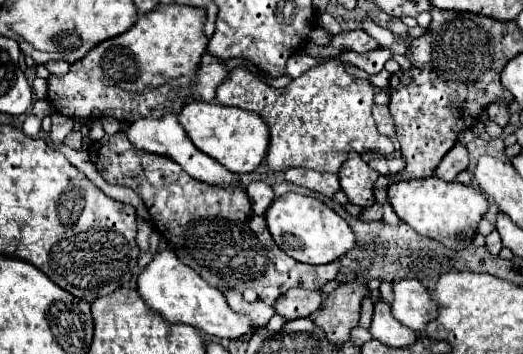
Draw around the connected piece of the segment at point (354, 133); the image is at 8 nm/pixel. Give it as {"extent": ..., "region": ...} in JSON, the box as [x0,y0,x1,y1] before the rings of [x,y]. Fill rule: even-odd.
{"extent":[216,58,394,172],"region":[[[338,58],[318,64],[294,78],[286,88],[270,88],[260,82],[248,68],[230,70],[216,90],[216,100],[224,106],[238,106],[260,114],[270,126],[270,148],[266,162],[272,170],[292,166],[312,168],[318,172],[338,172],[350,150],[360,154],[378,152],[390,156],[394,144],[376,130],[372,118],[374,86],[368,80],[352,78]],[[266,86],[266,88],[264,88]]]}

